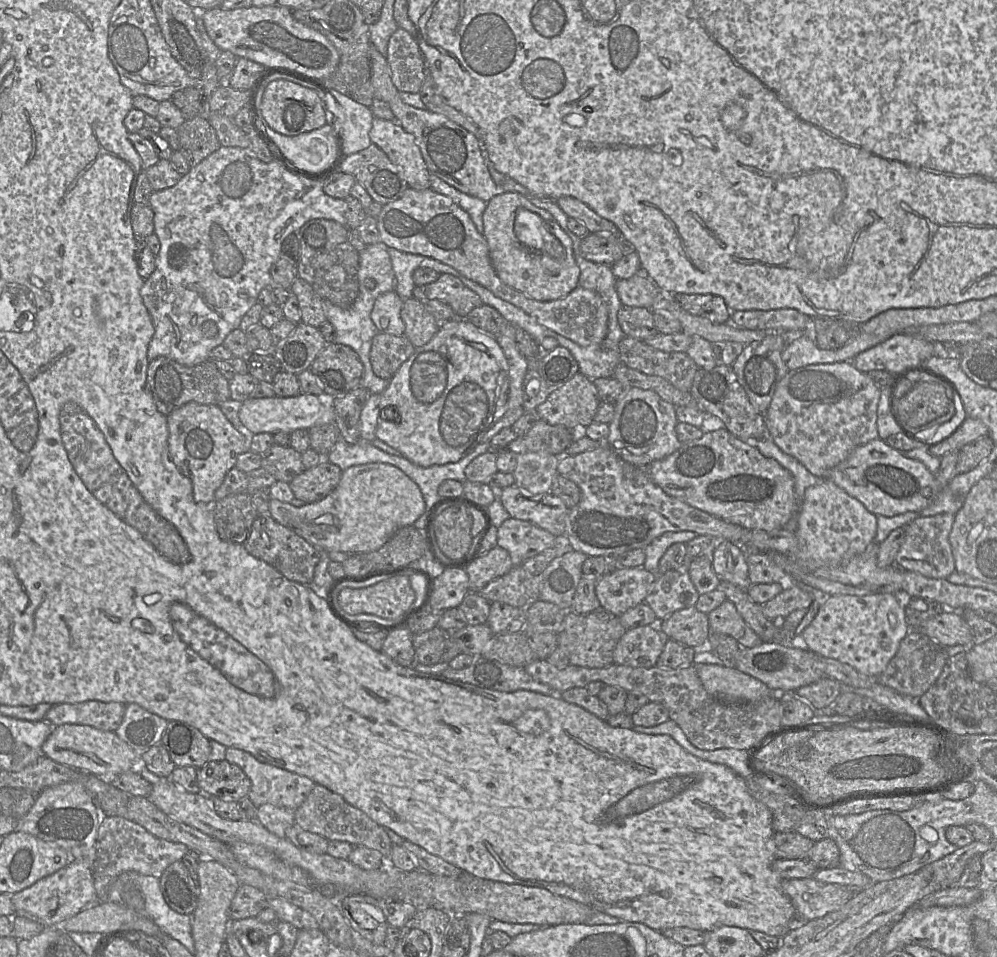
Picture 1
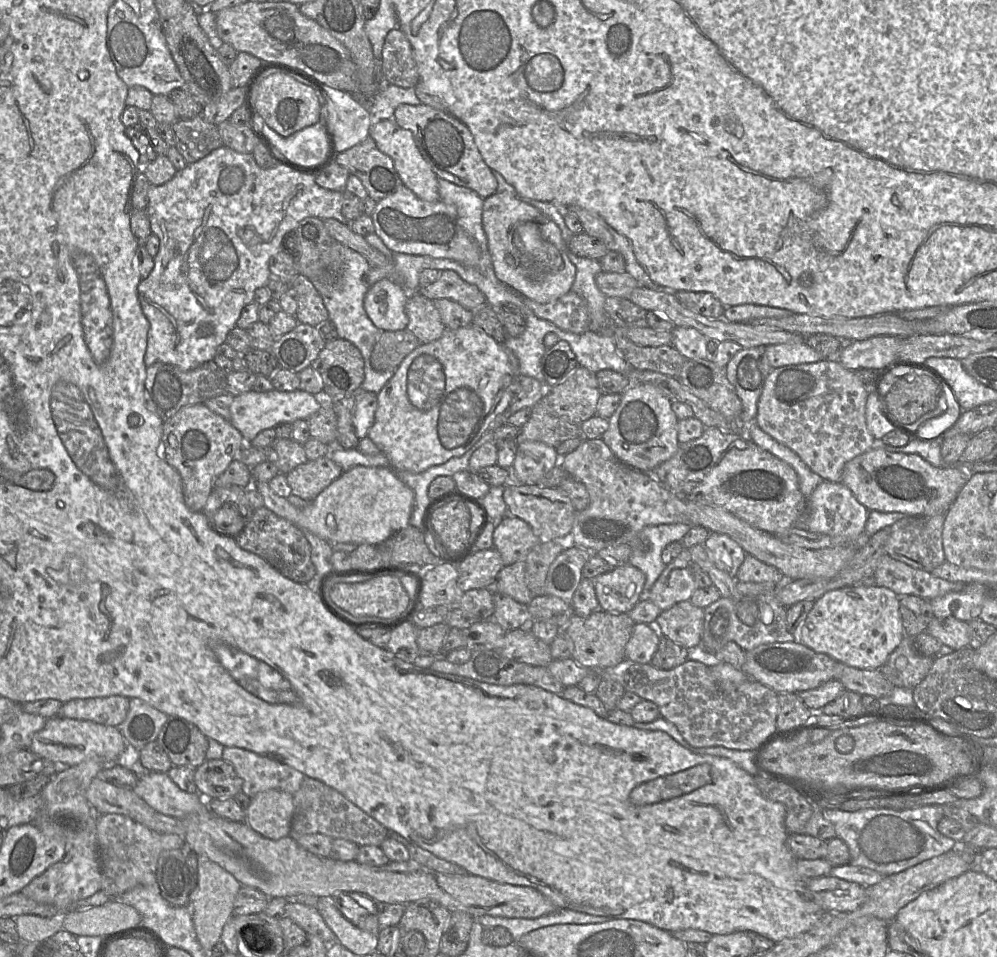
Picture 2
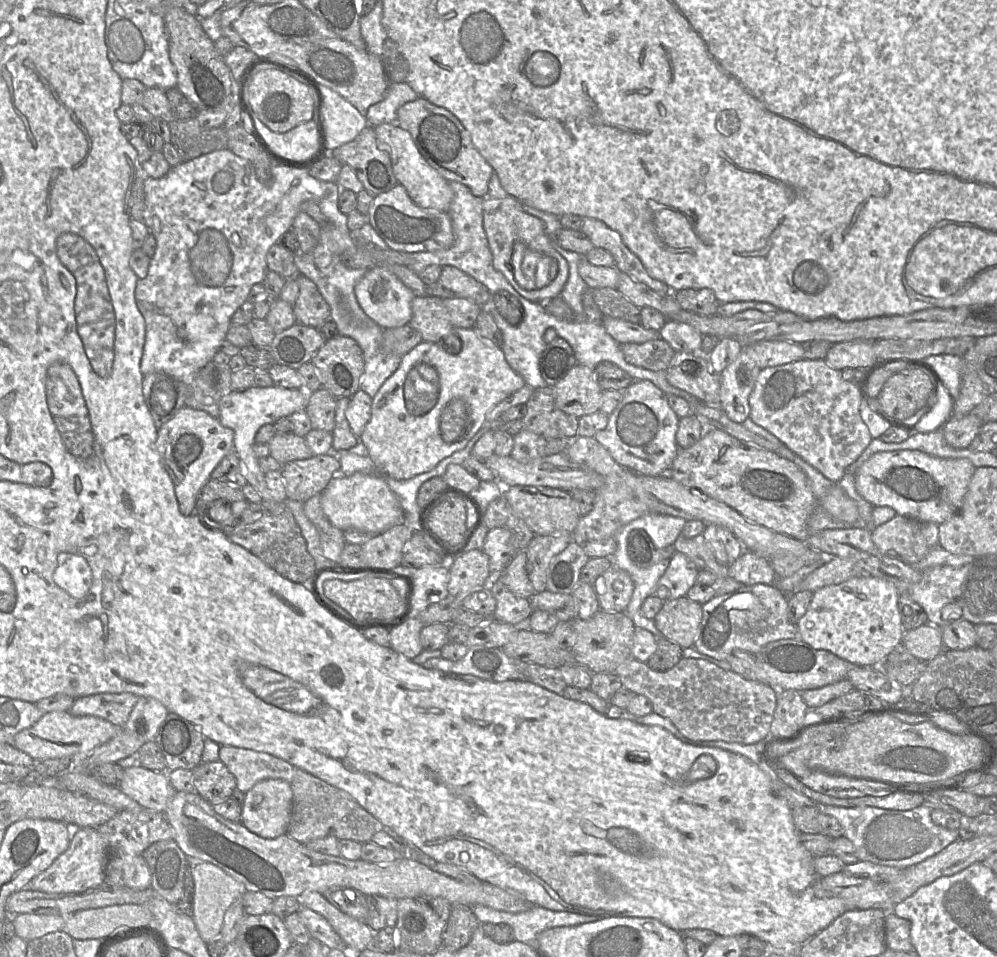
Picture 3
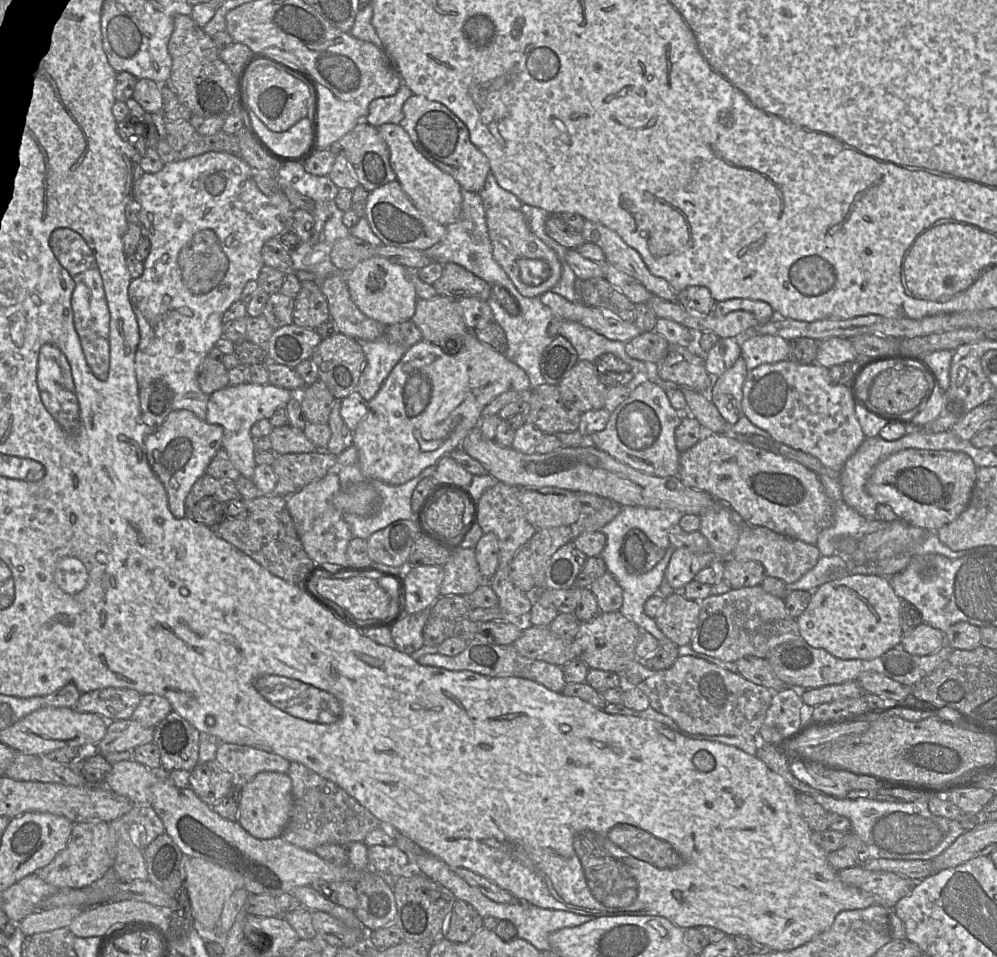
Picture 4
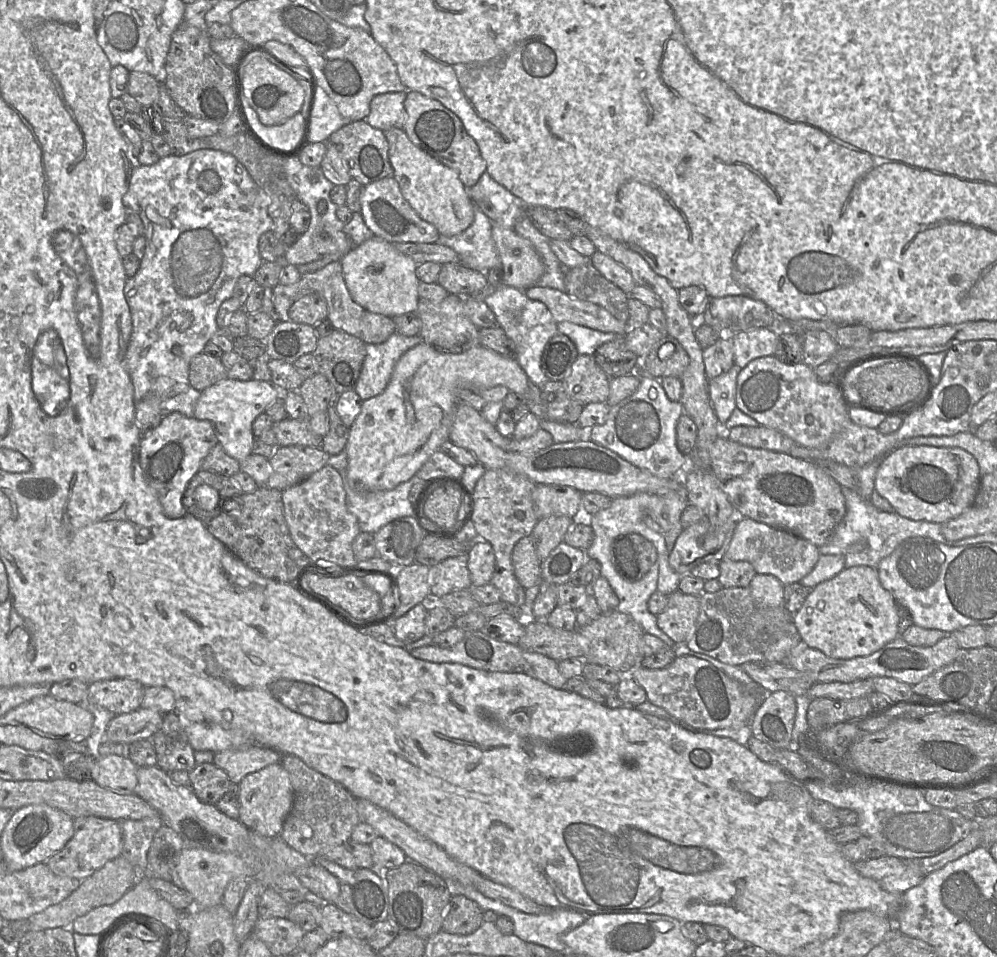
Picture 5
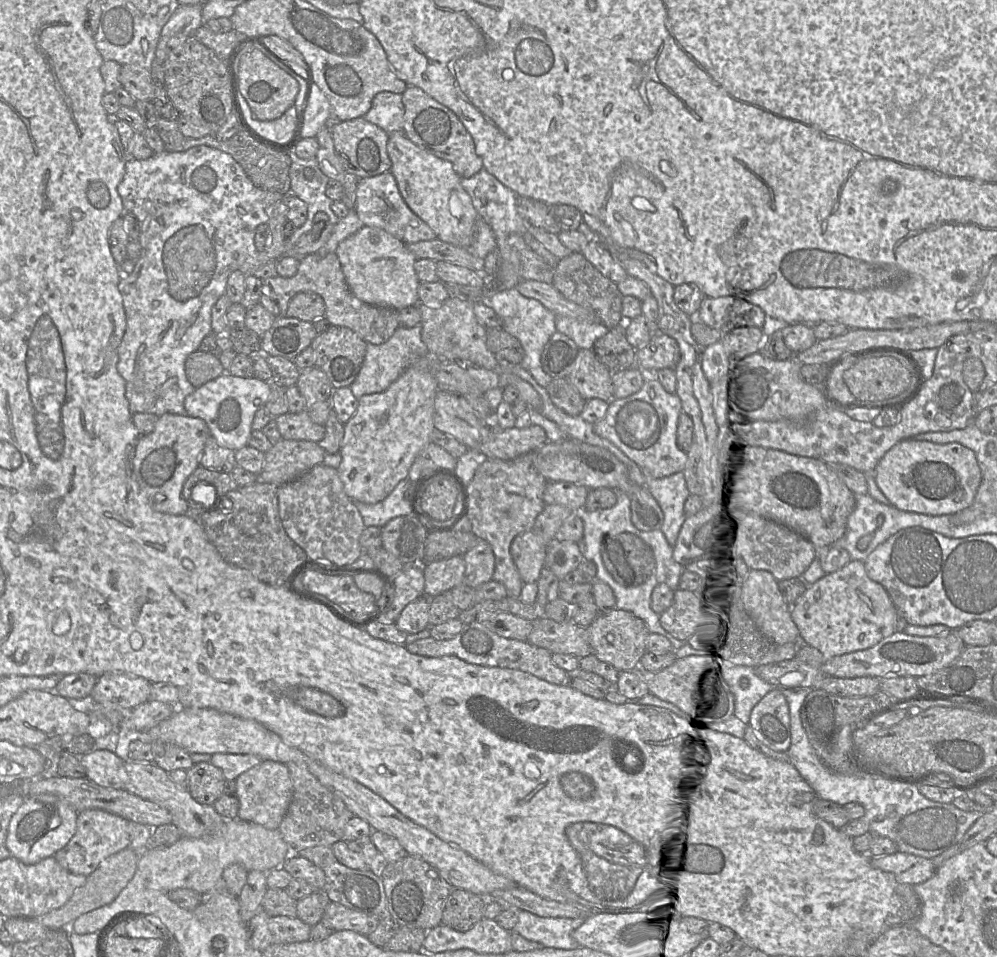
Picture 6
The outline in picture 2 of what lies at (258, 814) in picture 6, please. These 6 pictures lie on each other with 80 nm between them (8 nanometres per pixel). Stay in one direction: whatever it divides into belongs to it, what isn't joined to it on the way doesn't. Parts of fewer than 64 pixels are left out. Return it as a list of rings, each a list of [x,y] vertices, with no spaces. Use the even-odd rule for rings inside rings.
[[[267,790],[251,798],[245,823],[264,838],[277,841],[290,835],[293,813],[293,795]]]

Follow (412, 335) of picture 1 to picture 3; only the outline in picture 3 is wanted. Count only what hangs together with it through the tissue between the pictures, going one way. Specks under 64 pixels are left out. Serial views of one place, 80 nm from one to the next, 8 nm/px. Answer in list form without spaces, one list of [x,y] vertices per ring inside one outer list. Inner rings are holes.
[[[414,296],[411,302],[412,318],[408,323],[417,330],[424,342],[436,343],[453,332],[453,325],[443,299],[435,296]]]

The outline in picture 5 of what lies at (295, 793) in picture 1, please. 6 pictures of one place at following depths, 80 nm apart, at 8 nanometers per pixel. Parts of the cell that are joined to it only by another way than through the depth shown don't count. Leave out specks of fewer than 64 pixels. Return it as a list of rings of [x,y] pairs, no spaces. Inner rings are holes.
[[[252,746],[217,752],[213,763],[227,773],[232,783],[239,785],[246,775],[280,763],[281,759],[282,754],[273,749]]]

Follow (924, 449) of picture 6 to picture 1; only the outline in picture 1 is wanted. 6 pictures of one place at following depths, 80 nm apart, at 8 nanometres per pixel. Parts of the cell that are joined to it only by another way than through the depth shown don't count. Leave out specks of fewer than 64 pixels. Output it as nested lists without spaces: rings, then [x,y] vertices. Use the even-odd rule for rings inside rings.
[[[875,439],[854,449],[828,477],[875,515],[892,517],[906,512],[920,513],[941,491],[936,475],[920,461],[907,458],[884,440]]]

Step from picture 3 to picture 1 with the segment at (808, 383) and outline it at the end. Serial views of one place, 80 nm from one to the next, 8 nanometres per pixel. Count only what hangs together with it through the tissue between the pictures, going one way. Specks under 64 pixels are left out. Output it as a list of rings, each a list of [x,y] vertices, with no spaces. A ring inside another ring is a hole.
[[[838,362],[832,364],[814,364],[789,370],[776,386],[771,403],[764,413],[765,423],[769,431],[769,438],[786,454],[798,460],[812,475],[827,480],[831,471],[857,447],[872,440],[878,439],[877,408],[880,401],[881,388],[879,388],[868,374],[858,371],[851,362]]]

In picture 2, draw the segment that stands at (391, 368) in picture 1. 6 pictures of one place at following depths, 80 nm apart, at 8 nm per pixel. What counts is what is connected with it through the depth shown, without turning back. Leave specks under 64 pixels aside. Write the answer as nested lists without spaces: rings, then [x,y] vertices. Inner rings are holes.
[[[407,328],[382,331],[371,353],[371,366],[376,371],[396,371],[403,359],[419,345],[420,341]]]

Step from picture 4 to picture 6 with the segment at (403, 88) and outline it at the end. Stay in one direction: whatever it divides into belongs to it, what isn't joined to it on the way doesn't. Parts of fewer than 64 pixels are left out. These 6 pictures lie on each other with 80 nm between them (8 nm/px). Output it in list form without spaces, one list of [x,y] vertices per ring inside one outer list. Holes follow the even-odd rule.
[[[389,91],[378,93],[363,118],[379,126],[388,134],[402,131],[404,127],[402,94]]]

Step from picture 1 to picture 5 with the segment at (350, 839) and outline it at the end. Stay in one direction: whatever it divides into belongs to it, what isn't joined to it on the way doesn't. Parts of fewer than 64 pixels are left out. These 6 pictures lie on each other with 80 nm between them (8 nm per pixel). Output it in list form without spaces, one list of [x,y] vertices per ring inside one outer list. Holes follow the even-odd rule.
[[[282,755],[281,762],[293,788],[293,805],[286,817],[280,838],[297,852],[318,857],[329,847],[345,844],[350,840],[360,818],[355,798],[344,786],[314,770],[300,758]]]

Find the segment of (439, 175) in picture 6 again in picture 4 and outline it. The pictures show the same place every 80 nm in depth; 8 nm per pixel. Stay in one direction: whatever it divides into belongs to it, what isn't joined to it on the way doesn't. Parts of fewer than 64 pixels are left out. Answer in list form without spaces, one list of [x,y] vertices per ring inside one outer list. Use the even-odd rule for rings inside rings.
[[[386,123],[378,127],[390,151],[390,165],[402,190],[415,208],[438,223],[454,223],[462,209],[460,184],[449,174],[429,162],[413,145],[408,133],[400,124]]]

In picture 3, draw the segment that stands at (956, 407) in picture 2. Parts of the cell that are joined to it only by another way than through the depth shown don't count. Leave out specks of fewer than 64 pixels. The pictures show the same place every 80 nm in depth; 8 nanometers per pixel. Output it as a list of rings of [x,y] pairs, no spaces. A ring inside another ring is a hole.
[[[939,381],[936,385],[934,404],[924,414],[913,428],[906,429],[908,433],[929,433],[941,430],[946,422],[952,417],[954,399]]]

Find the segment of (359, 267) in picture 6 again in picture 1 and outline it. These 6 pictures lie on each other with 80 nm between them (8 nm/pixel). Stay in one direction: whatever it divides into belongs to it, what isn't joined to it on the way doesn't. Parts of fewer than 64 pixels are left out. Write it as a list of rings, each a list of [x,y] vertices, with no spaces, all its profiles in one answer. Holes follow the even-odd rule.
[[[389,291],[382,293],[375,300],[371,311],[371,320],[379,333],[401,336],[405,333],[405,324],[401,318],[404,300],[396,293]]]

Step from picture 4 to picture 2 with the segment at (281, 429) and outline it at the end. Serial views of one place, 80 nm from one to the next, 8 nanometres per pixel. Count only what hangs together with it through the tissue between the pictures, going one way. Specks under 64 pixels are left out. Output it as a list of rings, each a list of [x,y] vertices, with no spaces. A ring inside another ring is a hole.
[[[291,438],[275,439],[264,451],[266,461],[271,462],[283,475],[308,461],[304,447]]]

